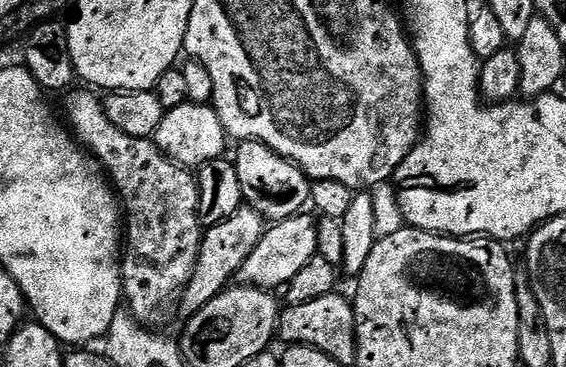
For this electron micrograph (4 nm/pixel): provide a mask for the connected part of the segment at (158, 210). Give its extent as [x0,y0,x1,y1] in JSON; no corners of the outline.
[64,90,203,329]

